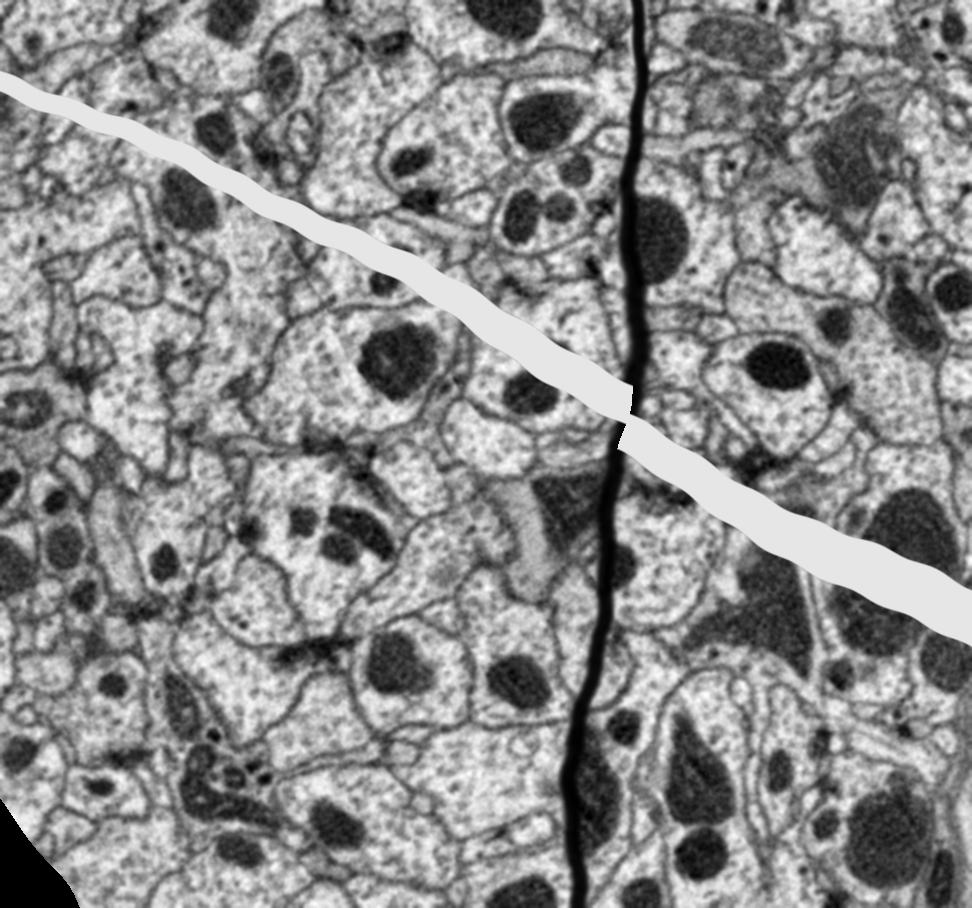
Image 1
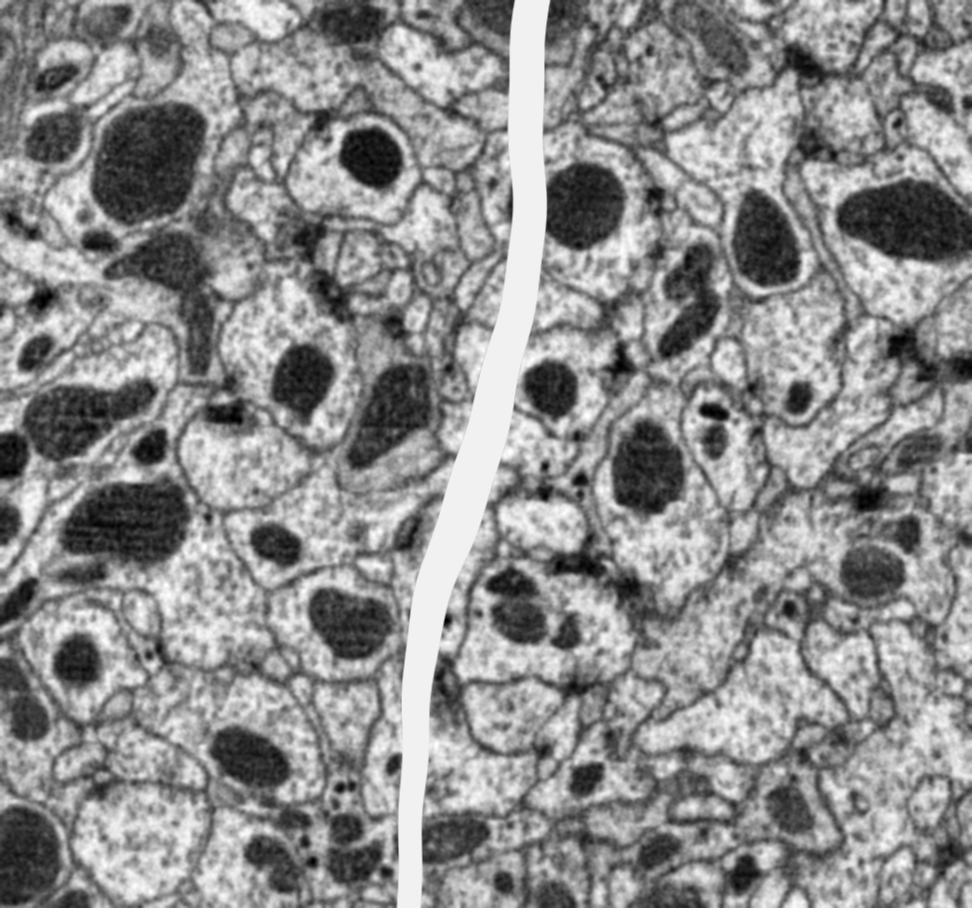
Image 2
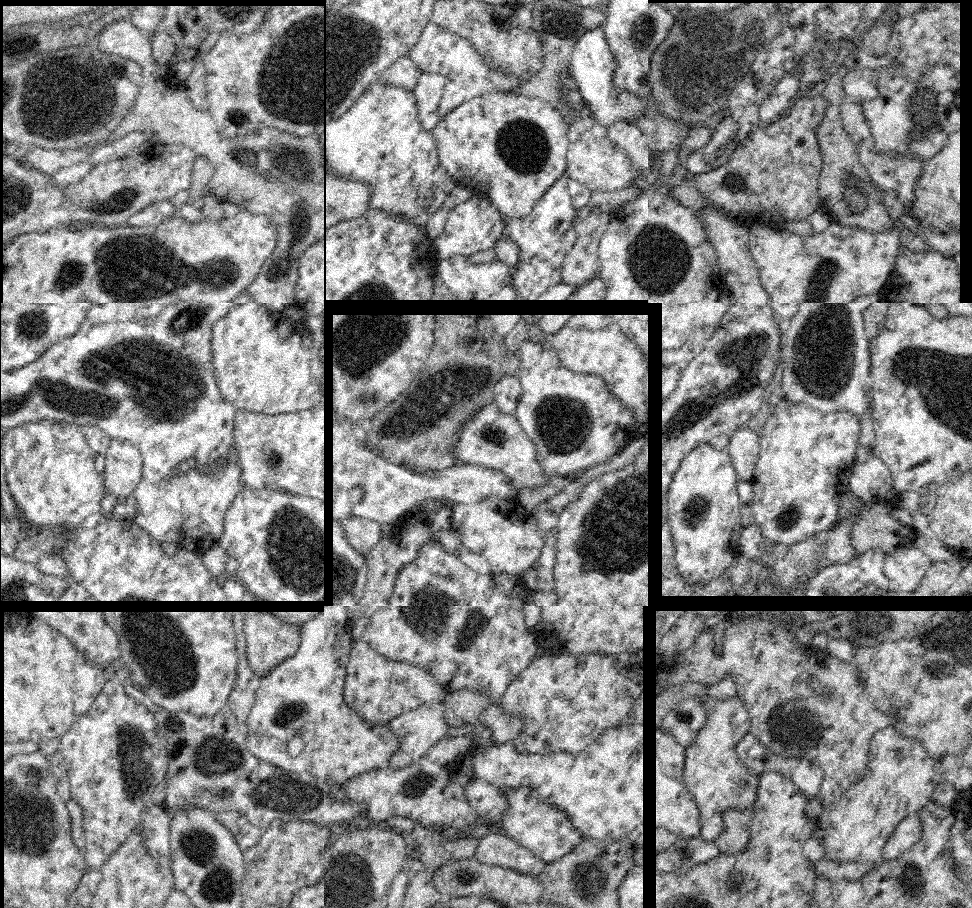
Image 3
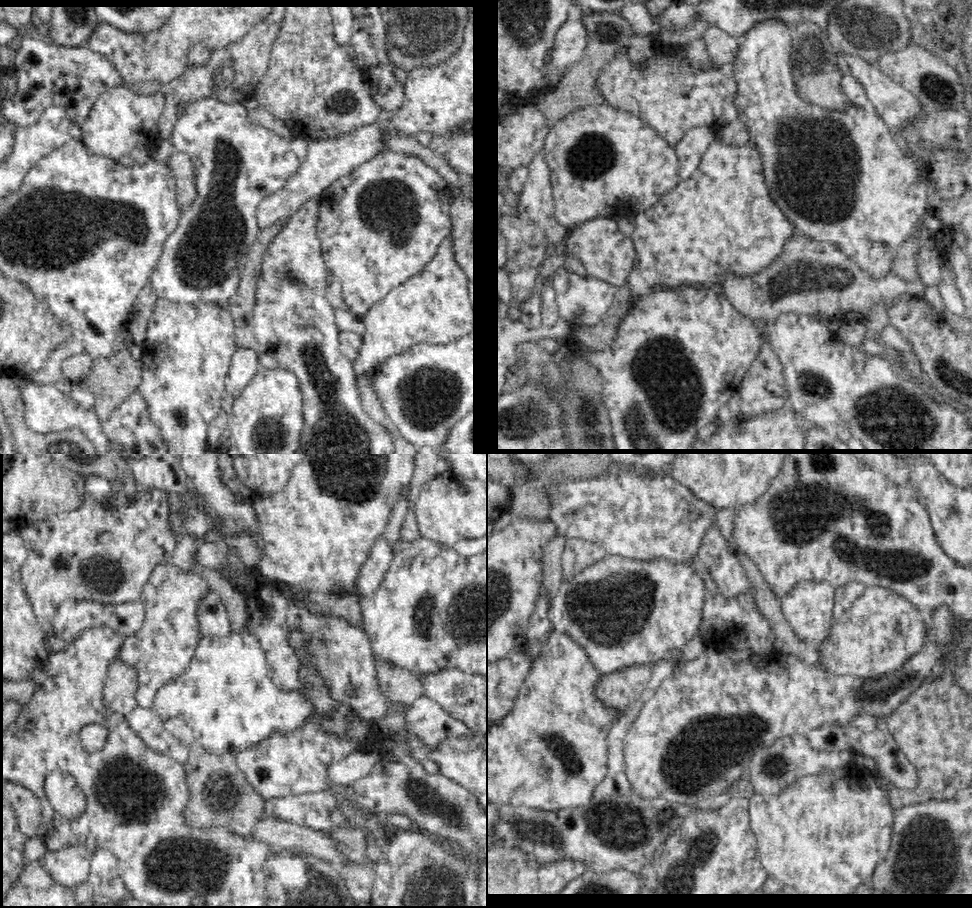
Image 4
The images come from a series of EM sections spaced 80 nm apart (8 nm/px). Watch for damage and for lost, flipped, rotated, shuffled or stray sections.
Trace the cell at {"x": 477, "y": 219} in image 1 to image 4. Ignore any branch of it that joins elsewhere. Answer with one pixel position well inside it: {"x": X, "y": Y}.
{"x": 244, "y": 363}

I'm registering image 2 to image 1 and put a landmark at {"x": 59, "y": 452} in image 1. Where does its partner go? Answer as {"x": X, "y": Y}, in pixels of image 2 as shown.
{"x": 741, "y": 808}

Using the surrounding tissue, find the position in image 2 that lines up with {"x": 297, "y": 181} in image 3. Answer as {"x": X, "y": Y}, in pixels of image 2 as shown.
{"x": 177, "y": 276}

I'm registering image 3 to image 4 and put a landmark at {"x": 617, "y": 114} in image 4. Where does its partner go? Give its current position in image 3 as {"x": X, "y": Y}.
{"x": 515, "y": 96}

